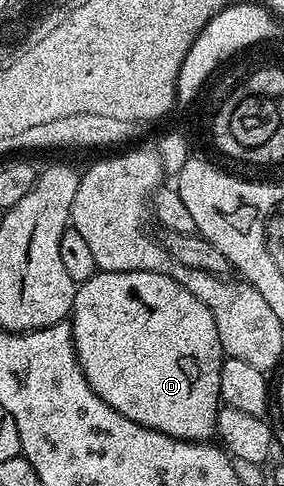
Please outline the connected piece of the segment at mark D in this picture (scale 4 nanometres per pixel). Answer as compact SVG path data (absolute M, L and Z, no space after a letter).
M112 271L111 273L97 272L92 279L88 279L78 286L74 311L72 314L72 328L74 331L74 350L78 356L80 367L86 376L86 382L120 415L132 419L149 429L160 431L164 435L172 435L178 441L205 441L209 442L215 436L218 428L218 411L222 396L220 395L220 371L224 354L220 335L216 331L216 319L212 319L212 311L192 291L188 291L179 281L174 280L166 273L152 271Z

